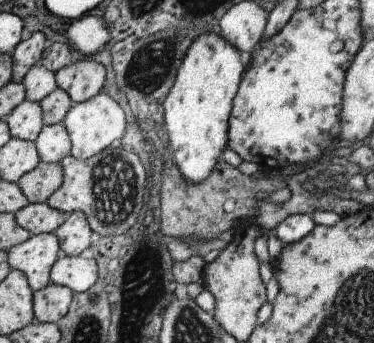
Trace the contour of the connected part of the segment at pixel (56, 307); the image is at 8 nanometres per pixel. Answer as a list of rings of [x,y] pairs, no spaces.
[[[49,283],[31,296],[35,322],[55,323],[62,318],[71,305],[73,292],[65,286]]]

